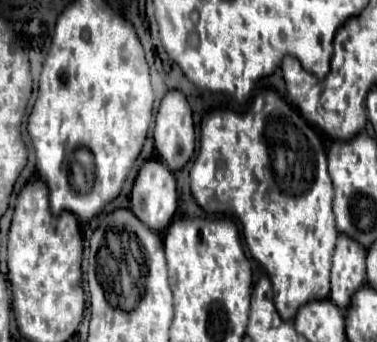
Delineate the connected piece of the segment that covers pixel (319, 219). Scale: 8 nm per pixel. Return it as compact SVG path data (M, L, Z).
M277 90L259 92L249 112L237 114L219 108L201 120L199 154L191 166L191 192L207 212L225 212L241 224L251 256L271 278L273 300L283 320L293 320L299 306L309 300L329 298L329 270L337 228L331 210L333 186L327 172L325 144L319 132Z

